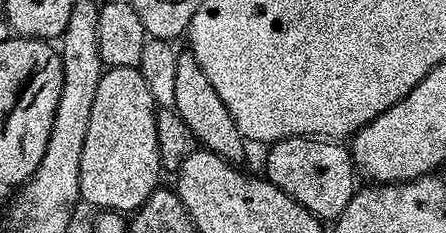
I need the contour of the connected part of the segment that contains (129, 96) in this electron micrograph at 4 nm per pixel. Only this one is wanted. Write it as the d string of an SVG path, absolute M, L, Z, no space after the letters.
M108 67L99 80L99 89L95 91L95 105L91 108L91 124L87 124L87 140L83 140L83 156L79 159L80 201L89 206L98 206L101 212L136 212L153 194L163 176L159 156L159 144L156 143L156 116L159 107L143 80L140 69Z

